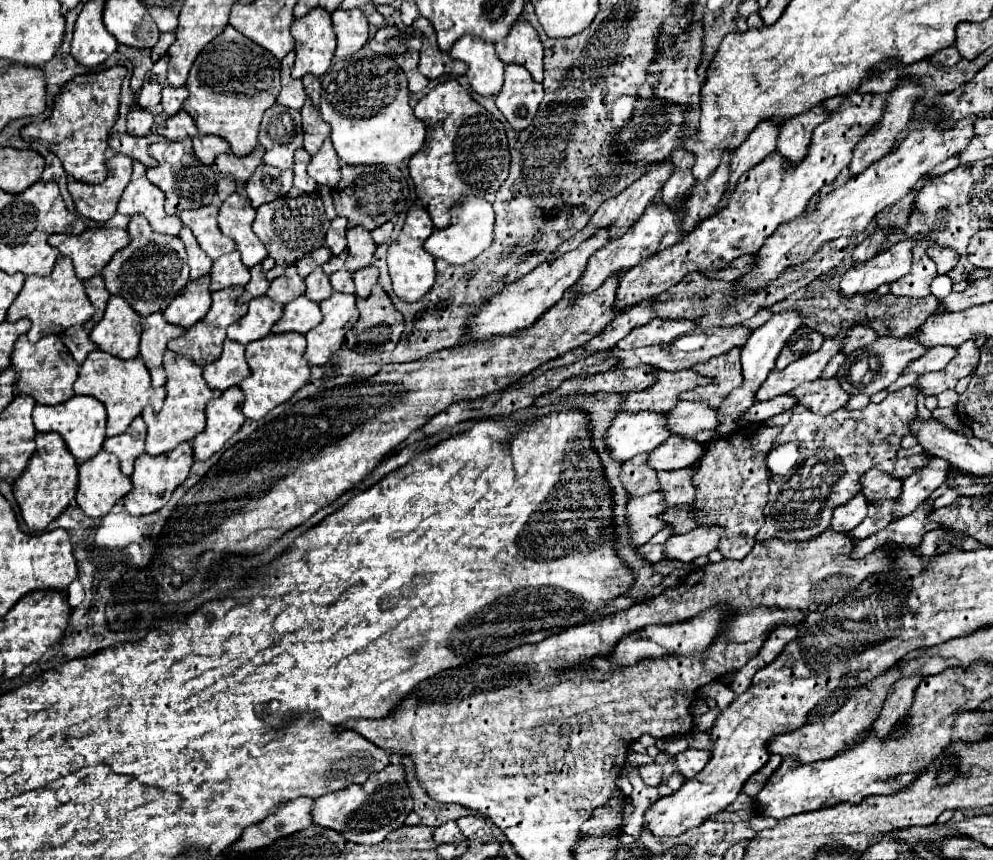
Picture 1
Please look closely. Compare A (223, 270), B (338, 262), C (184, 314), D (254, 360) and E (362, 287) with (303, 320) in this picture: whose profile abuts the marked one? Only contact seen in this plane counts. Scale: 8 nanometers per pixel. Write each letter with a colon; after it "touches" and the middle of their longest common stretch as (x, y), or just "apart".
A: apart
B: apart
C: apart
D: touches (289, 331)
E: apart

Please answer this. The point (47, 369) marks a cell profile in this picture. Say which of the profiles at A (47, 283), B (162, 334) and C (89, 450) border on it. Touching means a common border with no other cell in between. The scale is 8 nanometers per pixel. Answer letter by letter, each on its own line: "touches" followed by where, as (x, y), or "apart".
A: touches (41, 337)
B: apart
C: touches (57, 403)

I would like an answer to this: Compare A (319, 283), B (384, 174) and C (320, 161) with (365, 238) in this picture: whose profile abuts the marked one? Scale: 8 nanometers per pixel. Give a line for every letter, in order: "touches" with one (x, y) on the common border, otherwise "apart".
A: apart
B: touches (359, 225)
C: apart

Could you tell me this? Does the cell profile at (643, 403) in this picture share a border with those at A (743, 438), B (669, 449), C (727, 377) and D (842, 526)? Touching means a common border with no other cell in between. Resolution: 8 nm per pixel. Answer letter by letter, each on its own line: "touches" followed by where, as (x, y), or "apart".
A: apart
B: apart
C: touches (696, 386)
D: apart

